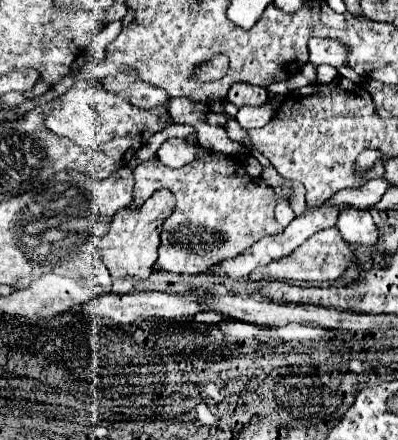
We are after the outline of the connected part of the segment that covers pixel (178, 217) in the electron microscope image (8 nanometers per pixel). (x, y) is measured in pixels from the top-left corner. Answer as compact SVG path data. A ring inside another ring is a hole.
M201 148L195 162L191 162L183 168L177 168L177 170L167 168L165 164L153 164L153 160L149 160L149 162L139 164L133 170L133 176L135 176L135 190L133 190L133 204L135 206L143 204L151 196L151 192L155 192L159 188L169 188L177 196L175 212L163 222L163 230L161 230L157 264L165 272L175 272L175 274L207 272L213 264L241 254L251 244L255 244L259 238L263 238L267 234L277 234L283 230L273 216L273 208L275 208L273 188L257 178L251 178L241 164L233 162L231 158L225 158L219 152Z

